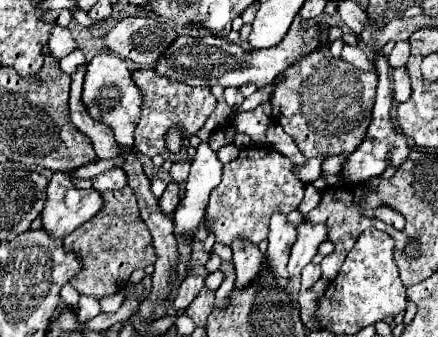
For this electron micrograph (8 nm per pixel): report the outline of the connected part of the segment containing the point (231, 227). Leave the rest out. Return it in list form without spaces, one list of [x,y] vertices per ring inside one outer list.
[[[249,146],[239,152],[239,158],[223,166],[223,180],[211,192],[209,208],[205,210],[205,226],[215,234],[215,242],[231,246],[233,240],[243,238],[259,244],[267,238],[269,218],[273,212],[287,214],[295,210],[303,198],[305,184],[295,174],[295,164],[269,146]]]

